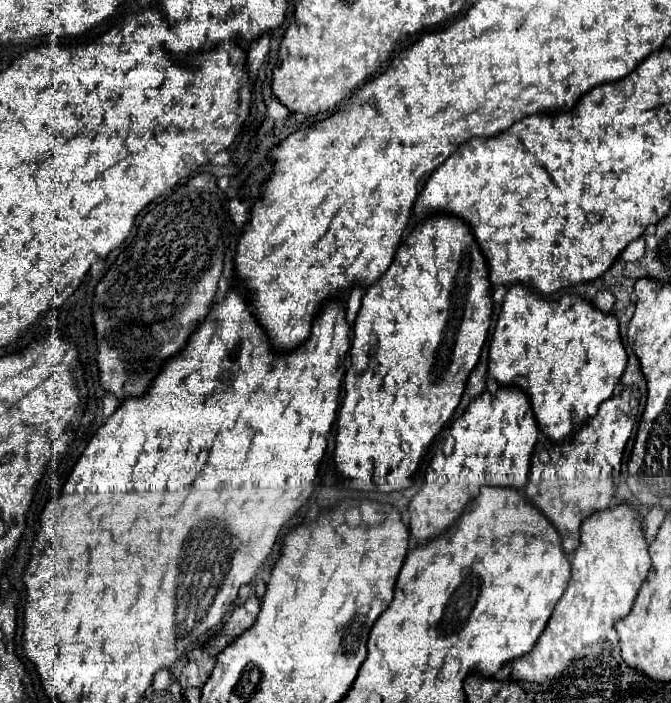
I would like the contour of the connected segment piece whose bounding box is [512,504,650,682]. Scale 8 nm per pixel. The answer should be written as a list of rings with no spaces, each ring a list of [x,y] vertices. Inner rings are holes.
[[[628,504],[596,510],[582,522],[580,544],[572,556],[570,584],[554,608],[532,652],[512,662],[512,678],[544,682],[558,676],[574,660],[594,654],[606,640],[606,632],[624,618],[650,572],[650,554],[640,516]]]

